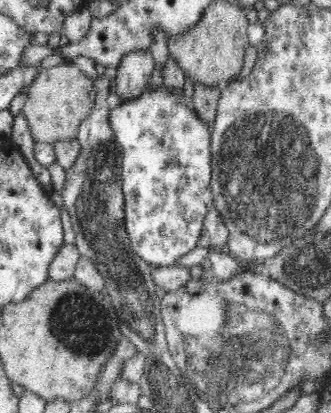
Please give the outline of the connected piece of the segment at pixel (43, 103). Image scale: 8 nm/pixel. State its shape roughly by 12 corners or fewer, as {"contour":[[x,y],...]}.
{"contour":[[72,62],[36,70],[22,110],[33,141],[74,141],[93,81]]}

